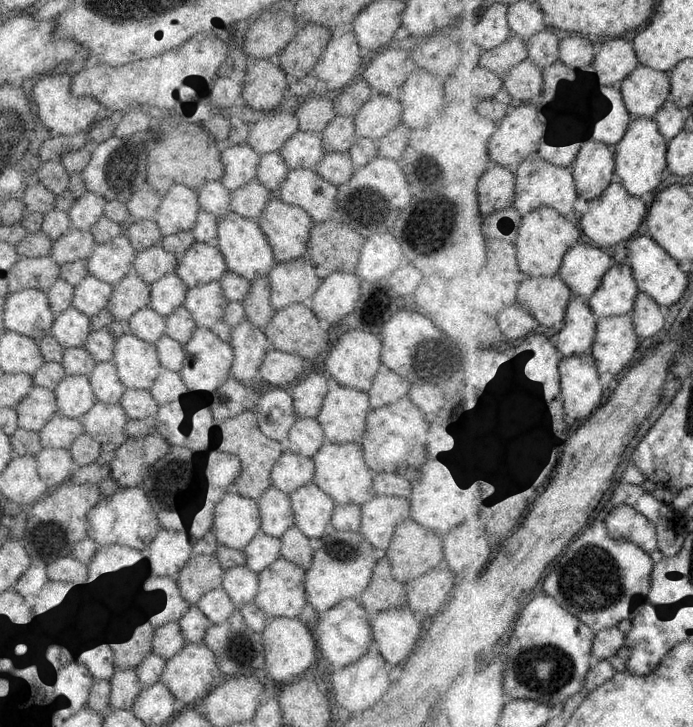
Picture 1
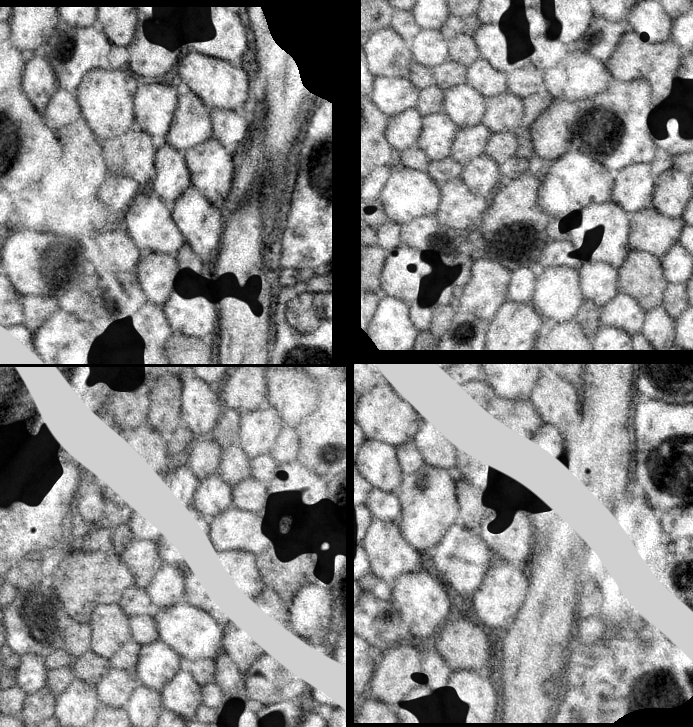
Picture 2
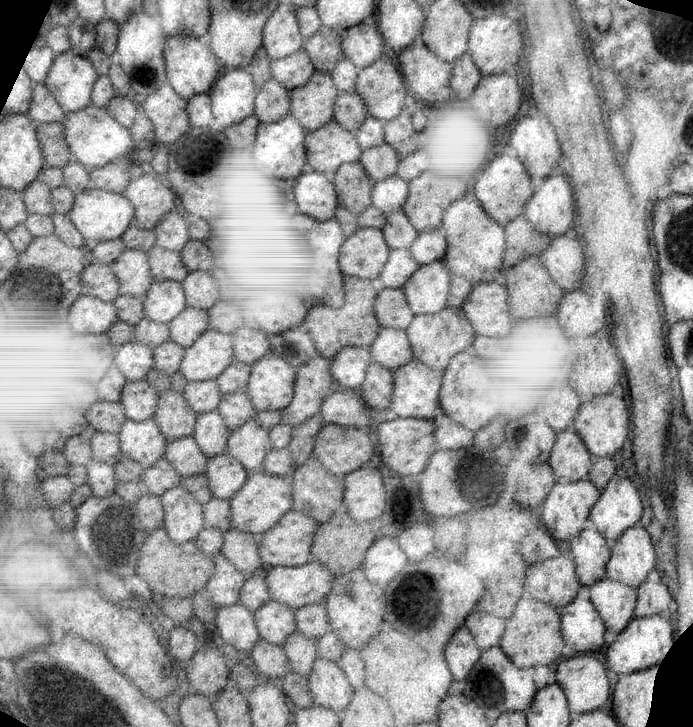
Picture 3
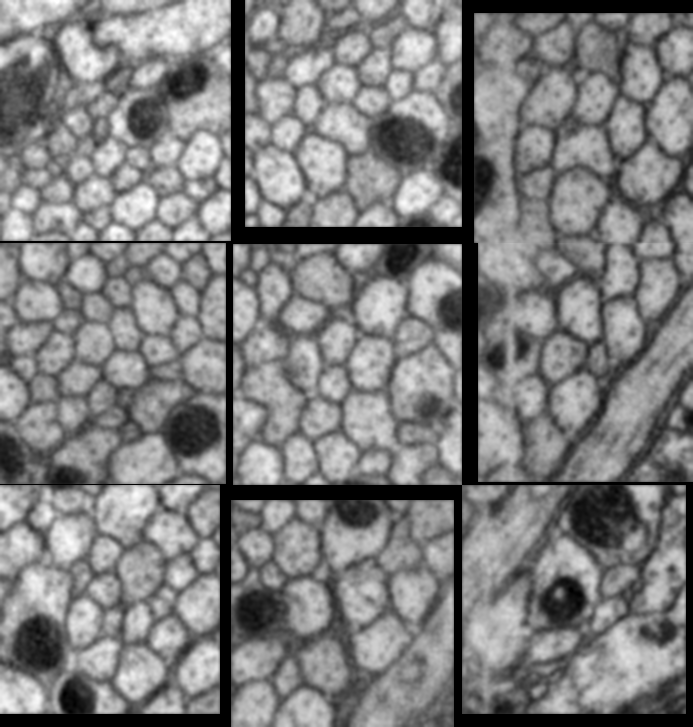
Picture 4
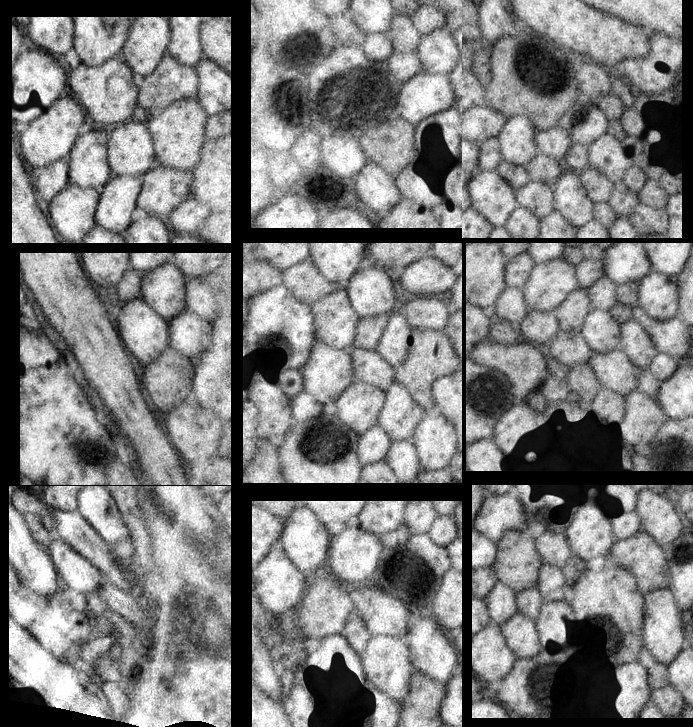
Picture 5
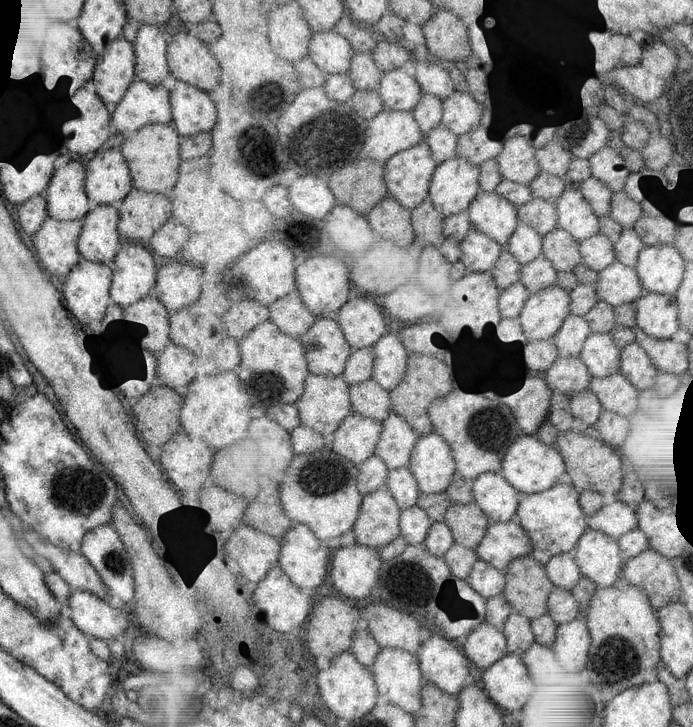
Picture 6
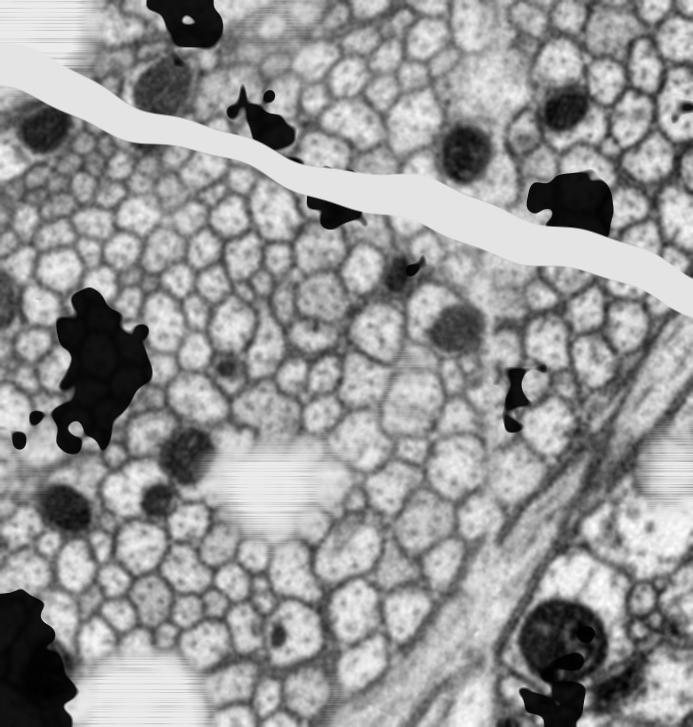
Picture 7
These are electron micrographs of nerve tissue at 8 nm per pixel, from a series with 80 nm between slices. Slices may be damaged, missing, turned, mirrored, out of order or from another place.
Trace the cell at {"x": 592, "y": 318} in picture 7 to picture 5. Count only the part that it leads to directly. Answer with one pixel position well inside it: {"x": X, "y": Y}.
{"x": 114, "y": 208}

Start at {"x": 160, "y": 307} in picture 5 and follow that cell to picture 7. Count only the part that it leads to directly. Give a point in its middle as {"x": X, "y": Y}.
{"x": 532, "y": 384}

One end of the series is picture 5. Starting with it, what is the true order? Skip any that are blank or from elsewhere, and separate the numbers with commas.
5, 6, 4, 1, 2, 3, 7

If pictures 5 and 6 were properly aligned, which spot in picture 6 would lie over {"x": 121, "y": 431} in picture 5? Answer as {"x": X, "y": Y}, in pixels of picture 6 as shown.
{"x": 110, "y": 464}

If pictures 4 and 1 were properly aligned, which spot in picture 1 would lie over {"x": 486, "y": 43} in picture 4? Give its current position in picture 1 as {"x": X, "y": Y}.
{"x": 448, "y": 81}

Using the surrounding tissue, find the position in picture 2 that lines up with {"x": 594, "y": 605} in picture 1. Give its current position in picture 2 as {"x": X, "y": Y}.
{"x": 691, "y": 386}

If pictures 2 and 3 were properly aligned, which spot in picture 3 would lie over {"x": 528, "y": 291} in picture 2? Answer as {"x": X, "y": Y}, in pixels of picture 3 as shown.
{"x": 205, "y": 104}

